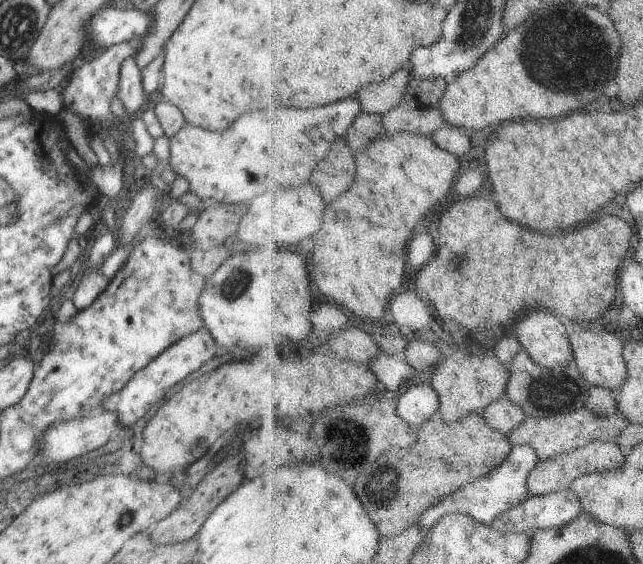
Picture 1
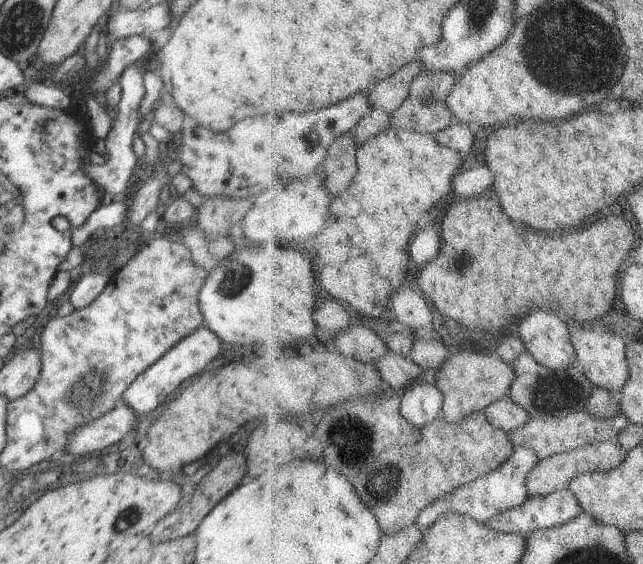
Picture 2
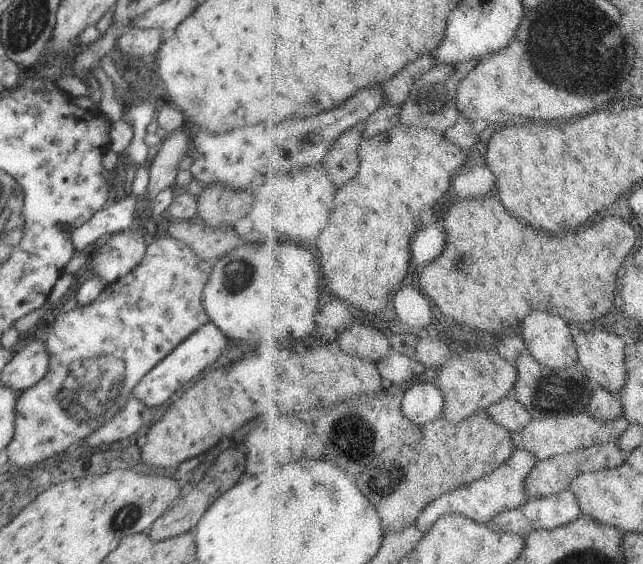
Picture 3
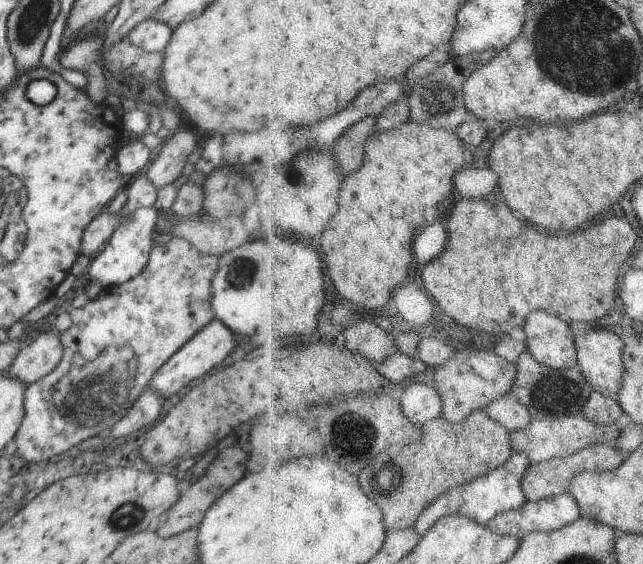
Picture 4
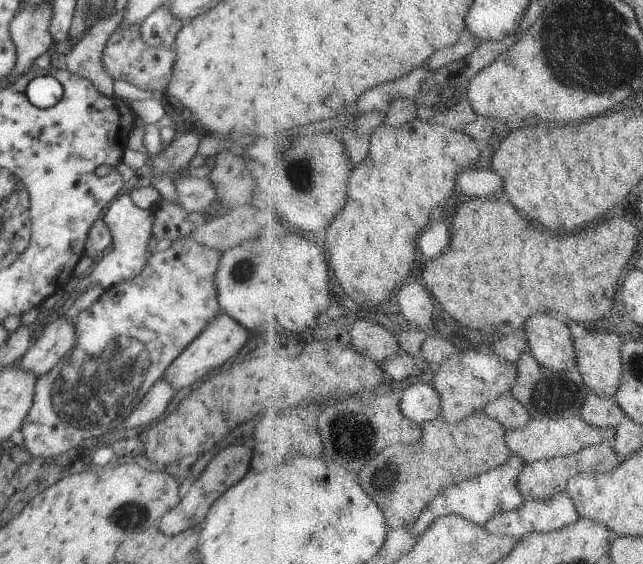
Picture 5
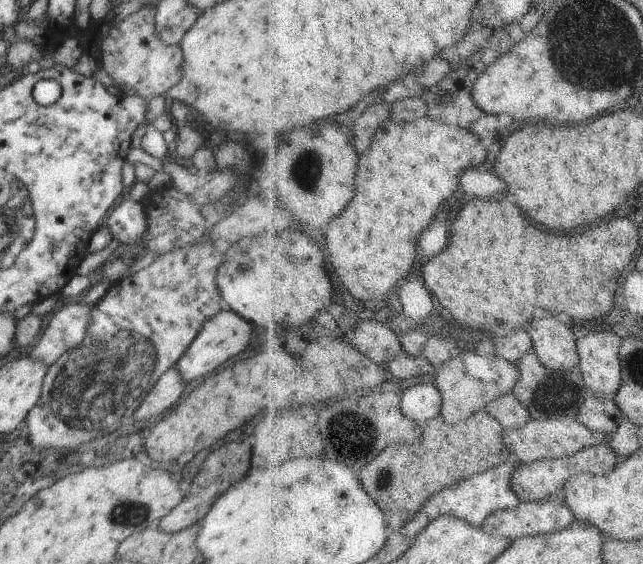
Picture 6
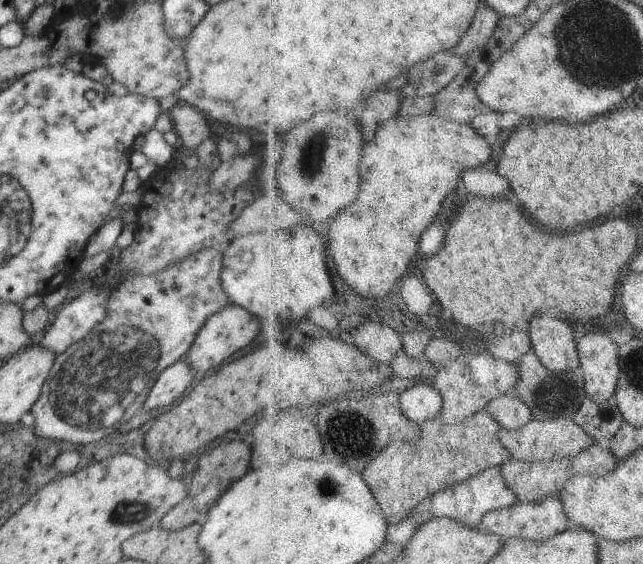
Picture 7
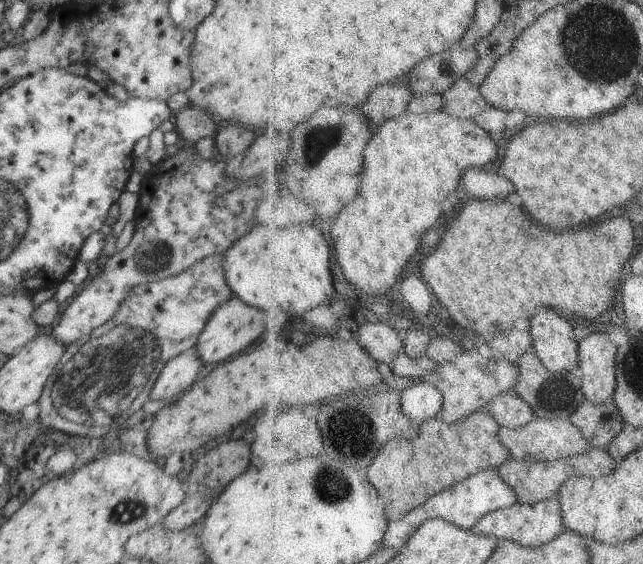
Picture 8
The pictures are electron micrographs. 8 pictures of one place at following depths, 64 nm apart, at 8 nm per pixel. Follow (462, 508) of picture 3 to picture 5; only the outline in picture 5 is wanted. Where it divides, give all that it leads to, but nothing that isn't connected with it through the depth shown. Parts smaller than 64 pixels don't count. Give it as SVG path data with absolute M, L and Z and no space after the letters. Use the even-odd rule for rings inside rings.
M513 455L513 457L509 458L509 461L502 464L502 466L486 474L482 474L482 476L470 478L470 480L466 480L466 482L462 484L450 487L446 492L442 492L442 494L426 508L412 529L414 529L414 532L420 538L422 534L426 534L426 530L429 530L439 518L451 514L465 516L470 520L474 520L474 522L477 522L480 526L486 527L488 521L492 520L497 514L522 508L527 502L526 498L522 496L522 491L518 488L518 482L520 482L520 474L524 472L527 464L524 458Z

